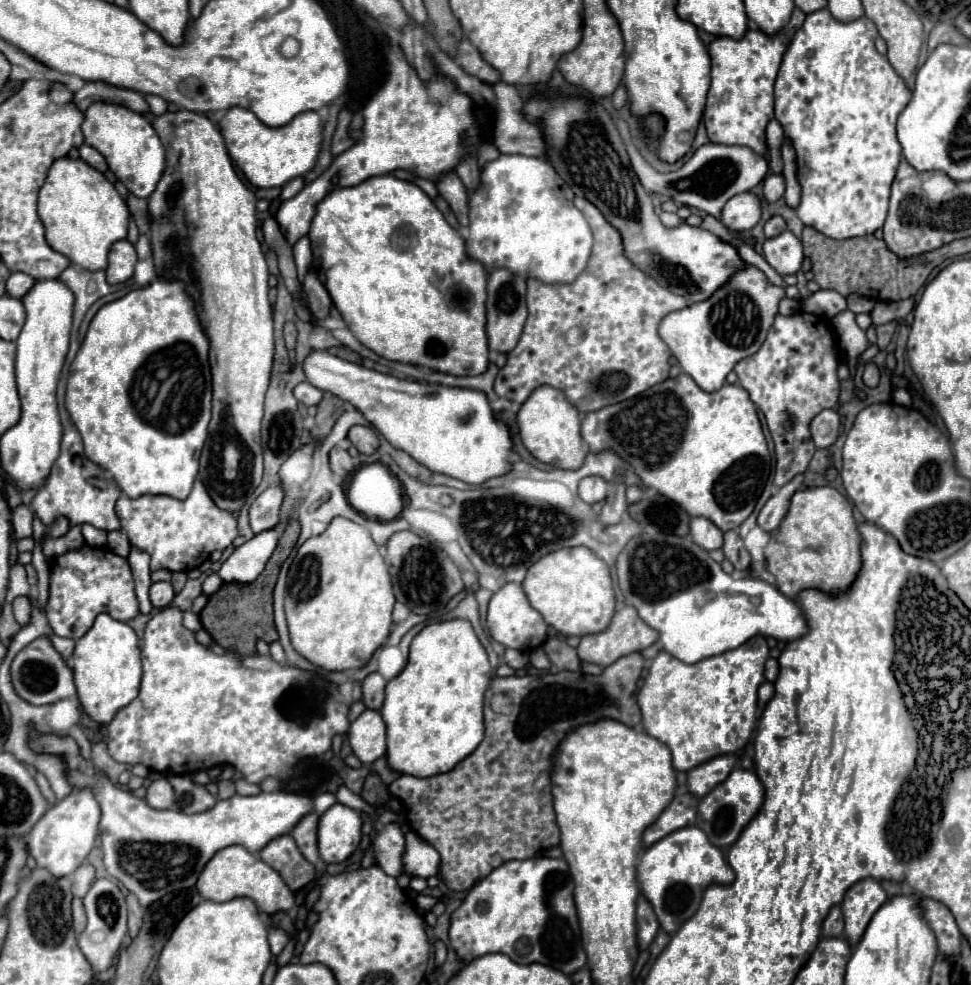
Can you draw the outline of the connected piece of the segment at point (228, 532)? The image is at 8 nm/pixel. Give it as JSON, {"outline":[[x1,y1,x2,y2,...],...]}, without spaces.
{"outline":[[199,480,185,500,153,494,139,498,121,496,117,500,117,516,121,520,121,530,125,530,129,536,131,546,151,556,151,572,181,572,197,568,213,550,225,550,237,536,237,518,217,510]]}

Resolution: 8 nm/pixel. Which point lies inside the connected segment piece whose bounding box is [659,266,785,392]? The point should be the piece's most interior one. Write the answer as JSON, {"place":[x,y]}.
{"place":[708,338]}

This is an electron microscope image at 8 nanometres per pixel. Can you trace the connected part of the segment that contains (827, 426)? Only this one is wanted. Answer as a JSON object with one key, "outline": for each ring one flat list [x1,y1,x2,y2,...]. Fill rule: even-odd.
{"outline":[[823,410,811,422,811,436,817,448,827,448,835,442,839,434,839,414,837,410]]}

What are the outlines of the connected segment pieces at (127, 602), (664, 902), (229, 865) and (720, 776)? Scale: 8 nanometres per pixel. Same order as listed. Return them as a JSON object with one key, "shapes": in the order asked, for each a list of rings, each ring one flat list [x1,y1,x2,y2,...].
{"shapes":[[[89,544,57,556,51,564,51,592,45,610,51,630,61,638,79,640,101,612,121,622,139,614,129,562,109,548,93,548]],[[687,826,671,832,669,836,649,846,637,862,639,888,651,902,661,930,665,930,667,934,677,932,681,924,695,914,709,884,731,884,733,878,735,872,725,862,721,850,709,844,705,832,697,826]],[[229,846,225,850,219,850,211,860,209,866,201,872,201,878,197,880,197,890,205,900,211,902,227,902,233,898,251,898,259,912,263,914,277,914,277,912,289,912,295,906,295,894,289,890,289,886,283,882,283,878,265,862,257,858,257,854,247,852,243,846]],[[717,756,711,762,705,762,689,770,687,772,689,794,693,794,695,798,703,798,713,786,717,786,717,782,725,780,725,774,729,774,733,766,735,766,735,756]]]}

